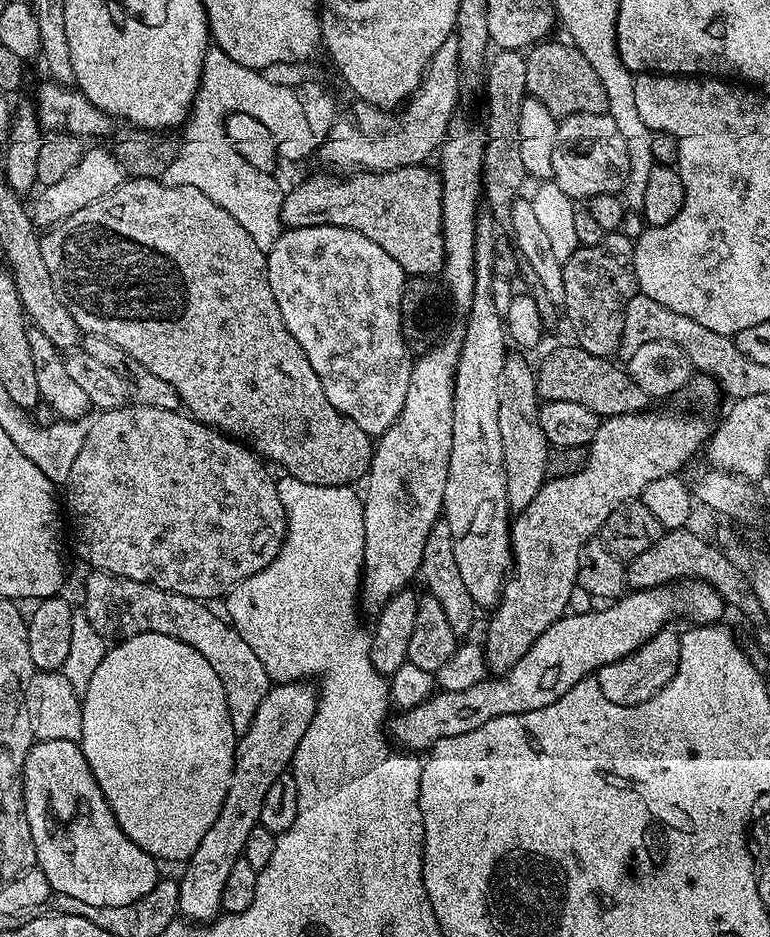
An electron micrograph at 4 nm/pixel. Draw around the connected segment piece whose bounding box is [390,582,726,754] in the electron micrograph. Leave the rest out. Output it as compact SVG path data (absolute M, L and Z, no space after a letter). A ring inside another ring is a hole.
M688 582L685 583L683 587L665 586L662 588L647 588L644 592L632 590L621 596L619 600L609 603L607 606L600 606L597 612L574 612L575 611L571 614L559 616L559 618L557 618L546 630L542 630L542 634L538 634L538 642L534 642L534 646L530 646L530 650L526 650L526 654L522 654L522 658L518 658L518 662L514 662L514 666L510 671L497 675L495 678L485 678L482 682L478 682L474 686L469 686L466 690L450 690L449 692L437 690L432 693L429 700L422 702L422 706L414 706L413 708L405 708L397 711L390 720L391 739L395 741L401 749L407 750L409 753L424 754L442 738L454 738L458 734L470 734L470 730L478 730L478 726L486 726L486 722L490 722L494 718L502 718L506 714L522 714L530 710L542 710L542 706L550 706L550 702L558 702L558 698L562 698L562 694L566 694L578 682L589 679L589 677L595 674L602 666L610 666L610 662L618 662L622 658L629 656L634 650L638 650L647 640L654 638L654 634L658 634L662 629L669 627L669 625L673 623L672 619L674 619L675 616L680 616L685 612L685 614L692 619L692 622L695 622L697 625L716 624L717 621L719 621L719 616L722 615L723 612L726 612L726 605L724 599L716 592L716 589L710 587L709 584L703 582Z

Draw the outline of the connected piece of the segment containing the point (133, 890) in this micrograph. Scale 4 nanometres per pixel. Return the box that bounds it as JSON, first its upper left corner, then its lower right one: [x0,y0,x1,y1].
[24,740,161,906]

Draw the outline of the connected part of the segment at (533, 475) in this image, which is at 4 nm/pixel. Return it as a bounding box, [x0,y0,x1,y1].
[498,355,550,514]

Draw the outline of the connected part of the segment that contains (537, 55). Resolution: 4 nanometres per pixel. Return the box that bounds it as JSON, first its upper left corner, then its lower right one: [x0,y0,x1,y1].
[526,38,608,118]

